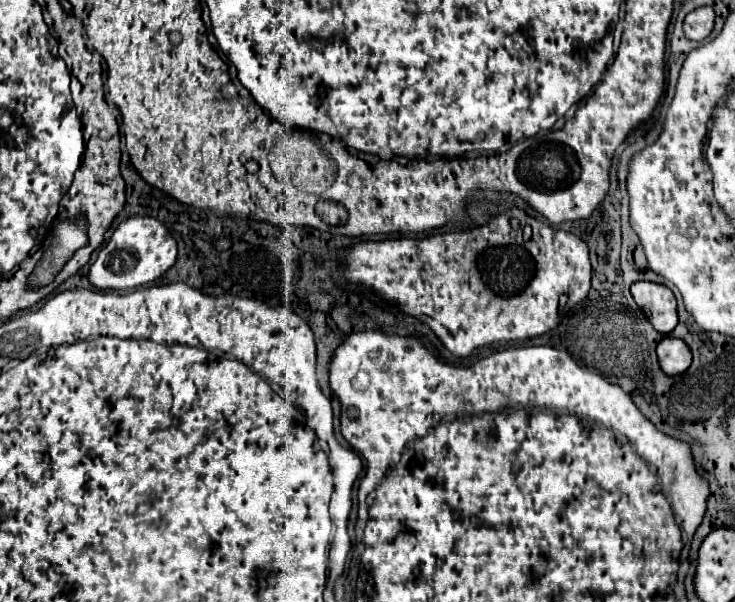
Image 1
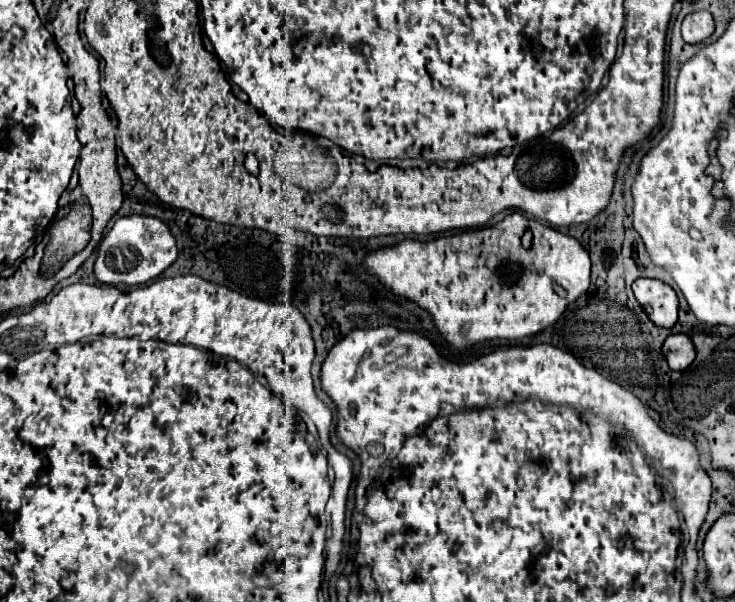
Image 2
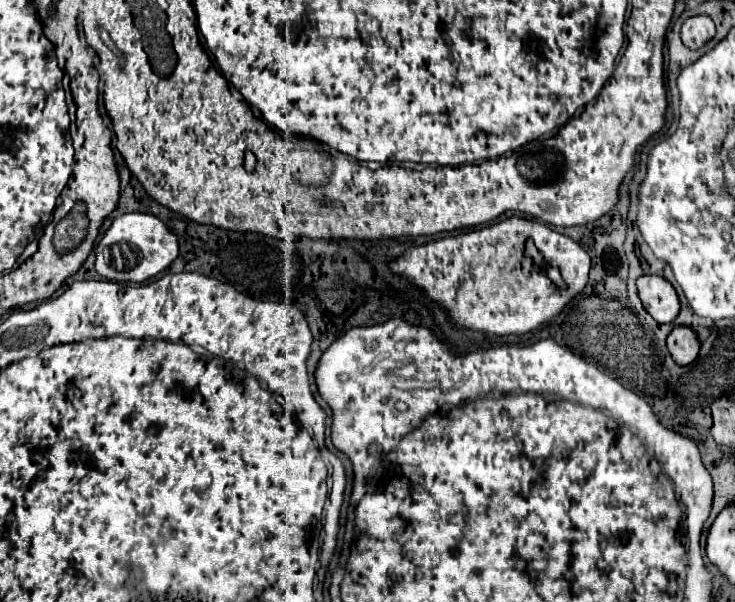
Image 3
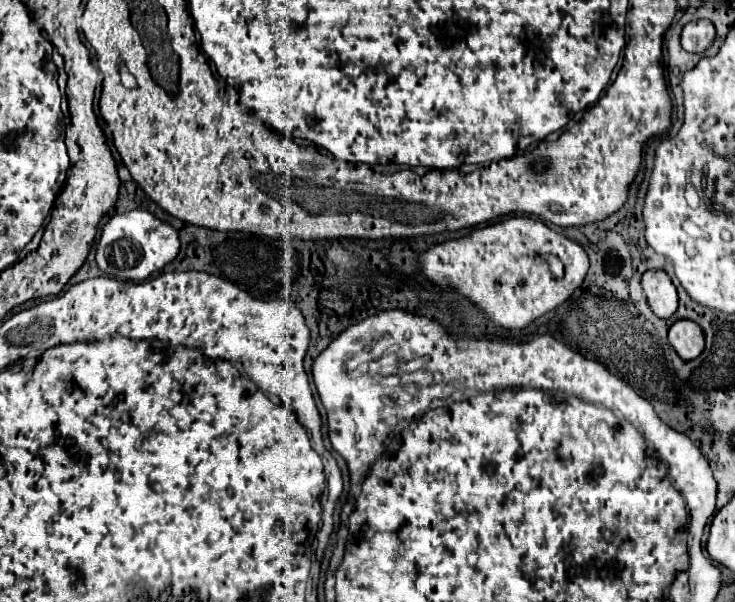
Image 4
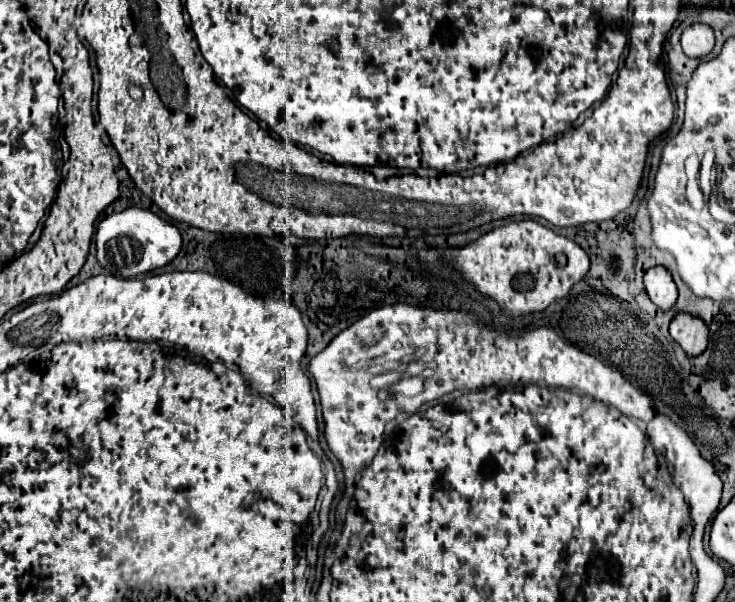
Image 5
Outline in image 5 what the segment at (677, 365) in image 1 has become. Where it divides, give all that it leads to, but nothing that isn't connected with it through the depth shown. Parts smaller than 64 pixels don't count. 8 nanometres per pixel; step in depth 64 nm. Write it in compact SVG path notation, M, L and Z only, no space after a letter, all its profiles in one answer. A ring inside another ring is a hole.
M676 314L670 322L670 336L688 356L700 356L708 346L708 328L706 324L690 314Z

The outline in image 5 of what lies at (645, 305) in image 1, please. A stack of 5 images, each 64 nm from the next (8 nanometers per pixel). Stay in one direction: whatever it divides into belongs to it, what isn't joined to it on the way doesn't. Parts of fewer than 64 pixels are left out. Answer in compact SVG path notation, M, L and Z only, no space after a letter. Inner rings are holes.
M654 266L644 274L644 288L646 288L650 300L660 310L666 312L676 304L676 298L678 298L676 284L664 266Z

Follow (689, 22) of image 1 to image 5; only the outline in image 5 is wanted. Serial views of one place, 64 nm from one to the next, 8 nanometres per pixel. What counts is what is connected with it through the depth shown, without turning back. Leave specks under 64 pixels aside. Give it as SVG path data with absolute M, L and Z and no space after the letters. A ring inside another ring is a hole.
M694 22L682 32L682 50L690 58L702 58L714 48L714 30L708 24Z

